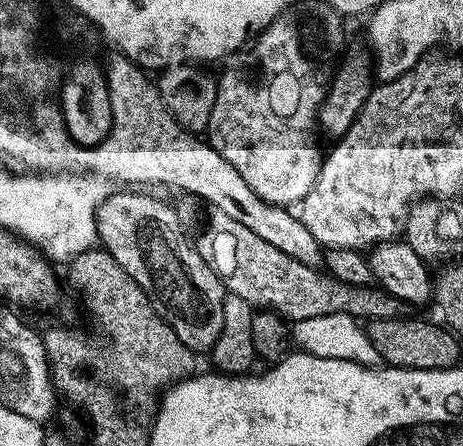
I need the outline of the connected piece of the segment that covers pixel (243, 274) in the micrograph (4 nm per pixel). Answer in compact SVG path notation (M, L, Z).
M196 196L182 198L176 204L176 211L183 232L200 258L204 258L206 265L221 278L227 293L244 298L244 302L255 309L276 312L290 322L320 318L337 312L355 318L366 316L370 320L392 319L403 311L401 300L377 286L348 285L325 271L304 262L296 262L296 258L288 258L284 250L276 250L276 246L264 242L264 238L252 234L248 226L240 226L236 218L228 218L224 210L216 210L216 206Z

